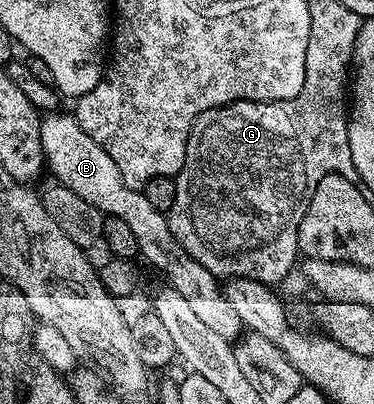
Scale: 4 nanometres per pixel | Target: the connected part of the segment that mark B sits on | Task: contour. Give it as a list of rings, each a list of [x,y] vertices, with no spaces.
[[[57,110],[45,115],[40,122],[40,133],[42,134],[42,150],[44,151],[44,162],[49,173],[53,172],[55,183],[61,184],[63,188],[74,190],[78,198],[86,198],[90,206],[94,206],[105,217],[117,216],[134,230],[134,238],[138,241],[138,253],[148,264],[153,264],[158,271],[164,272],[167,283],[178,294],[182,294],[192,313],[205,324],[208,329],[215,330],[220,337],[229,342],[235,341],[241,335],[242,325],[234,306],[226,302],[224,293],[217,281],[174,238],[174,234],[168,225],[168,217],[165,213],[154,210],[149,200],[139,188],[126,186],[126,182],[120,177],[118,166],[114,166],[114,158],[82,130],[80,123],[76,121],[75,115]]]

